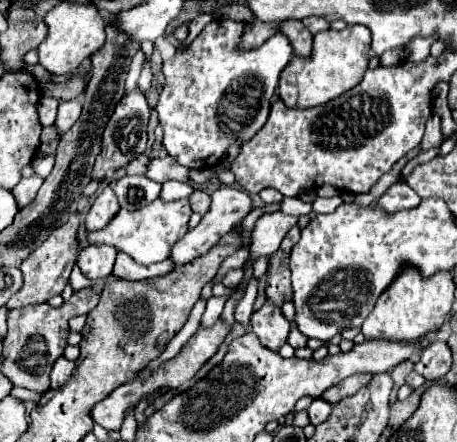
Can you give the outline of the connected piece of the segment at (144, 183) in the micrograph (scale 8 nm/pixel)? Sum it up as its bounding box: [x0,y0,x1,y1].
[110,176,160,210]

